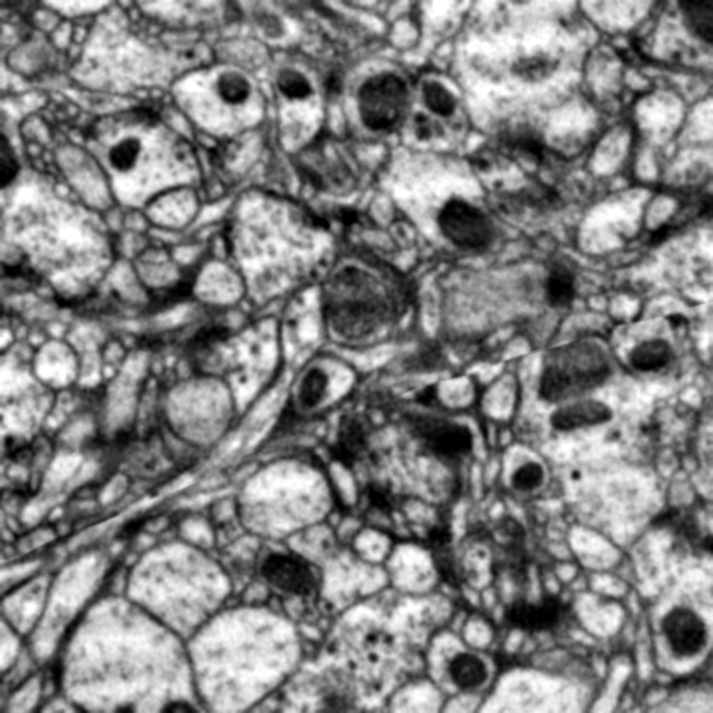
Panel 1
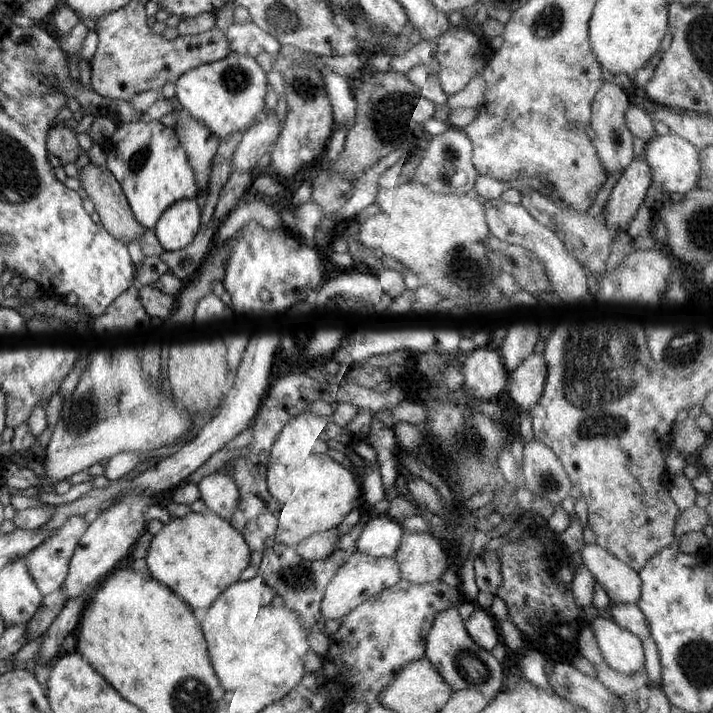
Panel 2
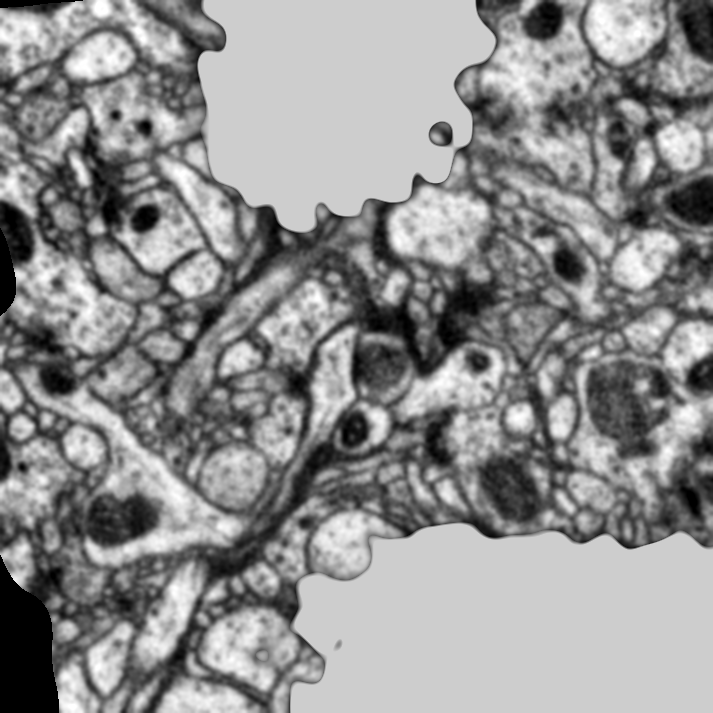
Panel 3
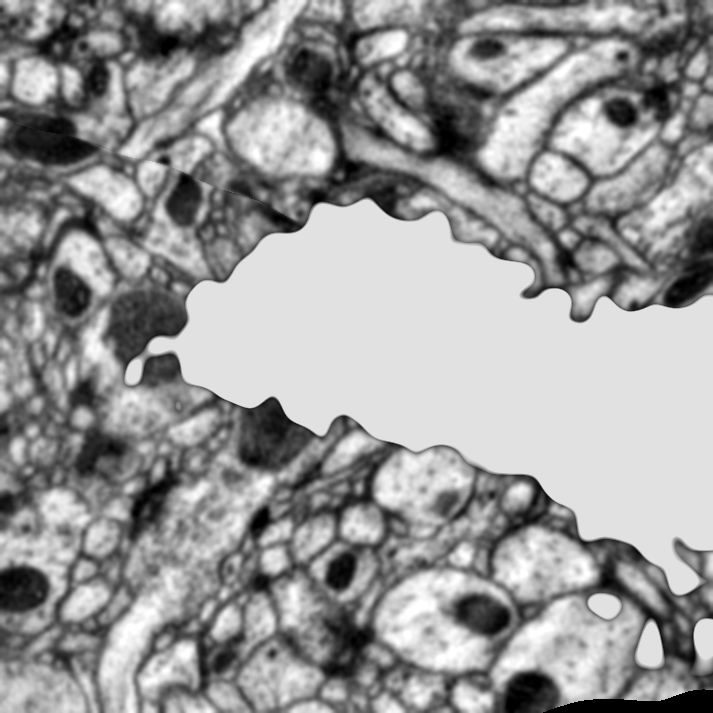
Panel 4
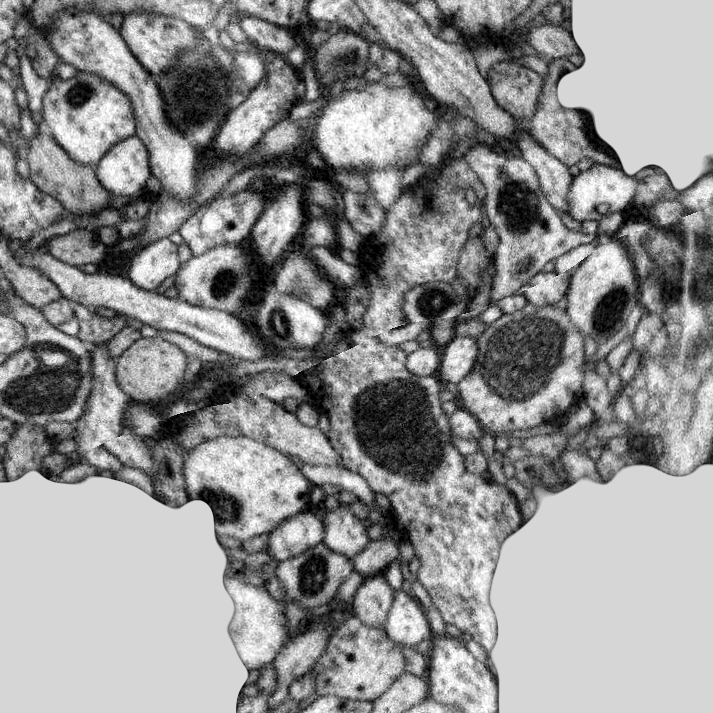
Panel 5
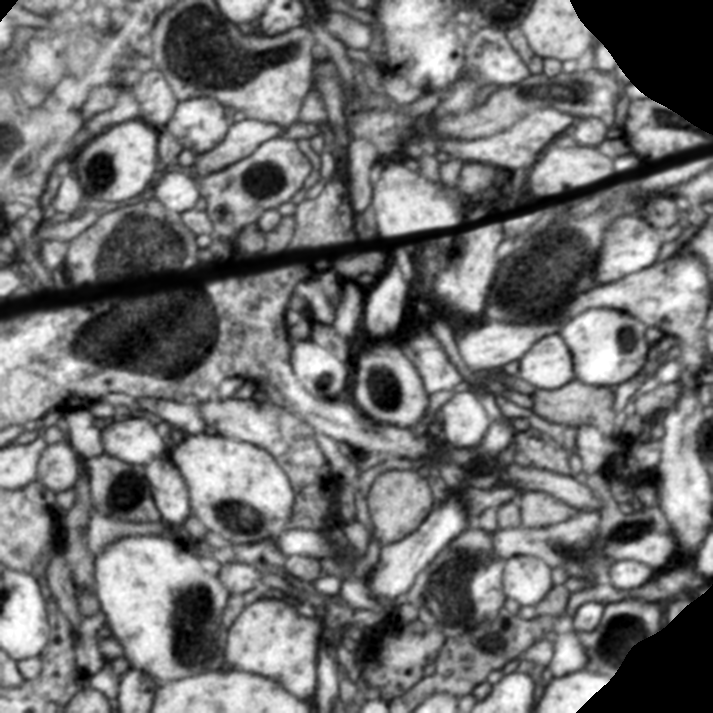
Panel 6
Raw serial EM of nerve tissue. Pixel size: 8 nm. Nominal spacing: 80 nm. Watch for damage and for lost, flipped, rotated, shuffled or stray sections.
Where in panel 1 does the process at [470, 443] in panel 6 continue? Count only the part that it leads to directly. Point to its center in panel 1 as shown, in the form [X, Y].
[214, 285]

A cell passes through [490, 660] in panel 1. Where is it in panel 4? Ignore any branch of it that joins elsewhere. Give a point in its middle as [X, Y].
[261, 623]

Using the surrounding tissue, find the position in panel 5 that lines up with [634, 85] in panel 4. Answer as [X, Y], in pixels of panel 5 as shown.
[70, 70]

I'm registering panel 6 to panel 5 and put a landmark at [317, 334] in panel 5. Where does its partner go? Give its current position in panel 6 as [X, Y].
[297, 364]

